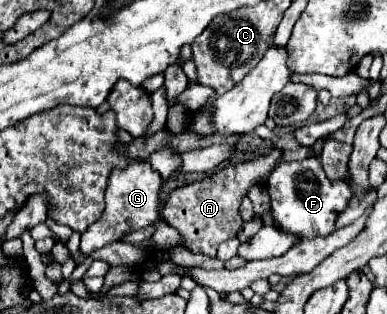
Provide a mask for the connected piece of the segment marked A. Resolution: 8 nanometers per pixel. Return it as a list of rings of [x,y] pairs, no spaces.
[[[272,149],[268,155],[260,155],[254,161],[228,165],[198,183],[172,191],[166,205],[162,207],[164,221],[174,229],[178,229],[186,249],[214,257],[218,245],[228,239],[234,239],[238,235],[238,229],[242,227],[242,217],[238,213],[242,197],[248,195],[250,187],[254,187],[258,179],[262,179],[266,173],[270,173],[276,167],[280,153],[282,153],[280,149]]]

